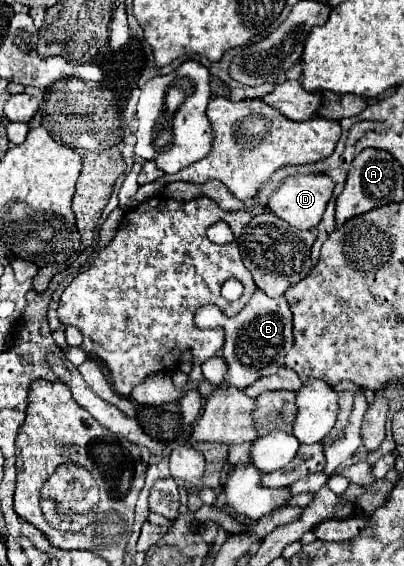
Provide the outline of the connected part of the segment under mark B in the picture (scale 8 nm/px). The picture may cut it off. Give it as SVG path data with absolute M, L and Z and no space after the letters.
M260 289L250 297L248 305L232 319L224 317L214 305L204 305L196 313L198 327L224 327L226 343L224 343L224 359L228 363L228 375L222 385L234 385L238 389L246 389L254 381L266 375L274 375L282 365L288 349L292 347L292 311L286 297L268 297Z

